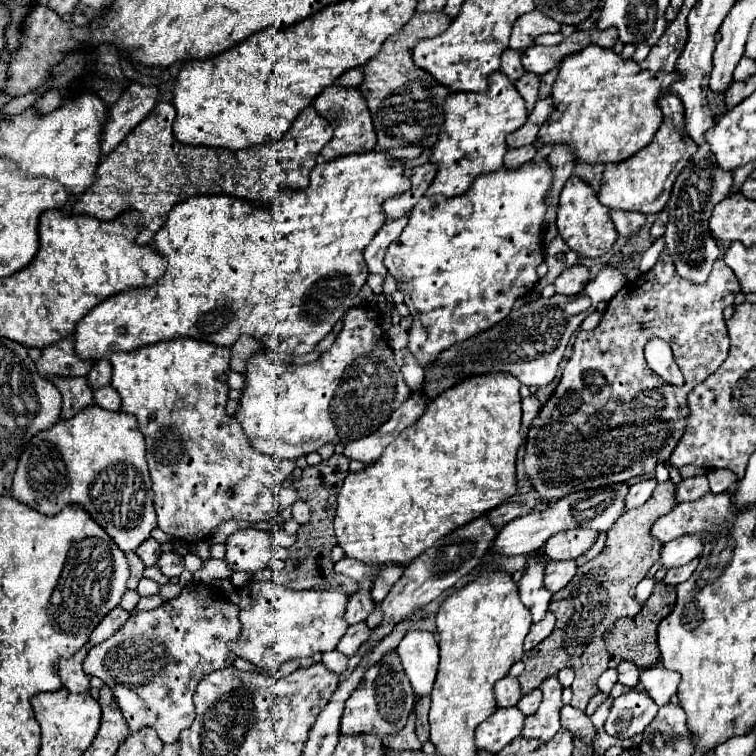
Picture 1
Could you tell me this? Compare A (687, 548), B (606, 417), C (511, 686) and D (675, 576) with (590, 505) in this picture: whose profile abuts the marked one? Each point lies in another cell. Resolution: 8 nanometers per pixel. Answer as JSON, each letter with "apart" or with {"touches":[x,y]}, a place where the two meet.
{"A":"apart","B":{"touches":[580,491]},"C":"apart","D":"apart"}

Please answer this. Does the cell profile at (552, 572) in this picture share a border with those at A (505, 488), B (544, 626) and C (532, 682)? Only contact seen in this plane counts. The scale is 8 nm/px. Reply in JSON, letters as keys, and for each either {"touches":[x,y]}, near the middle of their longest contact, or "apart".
{"A":"apart","B":"apart","C":{"touches":[568,582]}}

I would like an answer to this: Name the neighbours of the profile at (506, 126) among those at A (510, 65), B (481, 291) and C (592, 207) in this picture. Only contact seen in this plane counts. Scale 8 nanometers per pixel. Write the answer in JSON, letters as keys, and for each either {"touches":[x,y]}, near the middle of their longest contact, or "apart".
{"A":{"touches":[506,75]},"B":{"touches":[464,192]},"C":"apart"}

